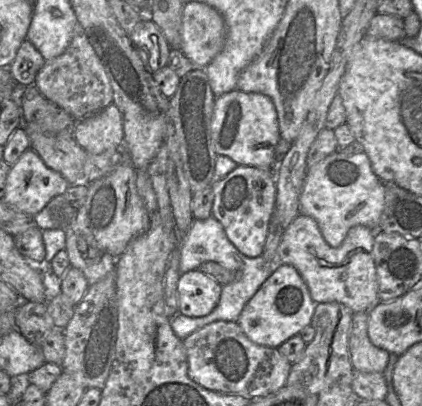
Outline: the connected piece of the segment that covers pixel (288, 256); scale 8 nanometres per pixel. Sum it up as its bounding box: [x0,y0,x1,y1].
[277,213,378,313]

